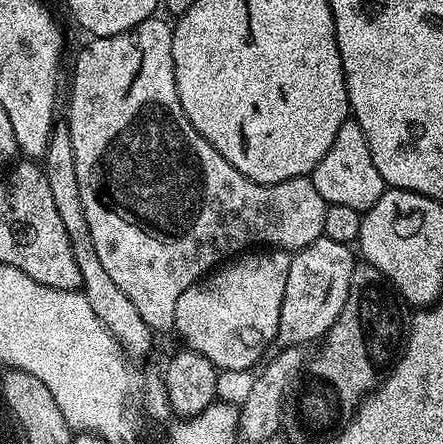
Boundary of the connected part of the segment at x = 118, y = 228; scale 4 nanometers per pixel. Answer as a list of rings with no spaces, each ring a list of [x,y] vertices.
[[[152,18],[141,22],[136,28],[130,28],[128,32],[113,34],[112,36],[96,36],[88,39],[88,44],[79,52],[75,60],[75,73],[71,76],[71,109],[67,112],[65,126],[71,135],[73,146],[73,158],[77,170],[77,186],[81,190],[81,206],[85,206],[85,222],[89,222],[89,234],[93,234],[93,247],[101,257],[101,263],[105,265],[105,271],[109,278],[121,286],[121,291],[128,296],[129,302],[137,306],[137,311],[149,326],[152,333],[171,332],[175,327],[175,311],[177,310],[177,298],[189,290],[189,286],[198,284],[204,276],[208,275],[216,266],[254,249],[256,246],[270,246],[275,250],[296,253],[301,248],[308,248],[313,242],[317,242],[323,236],[325,226],[325,214],[327,206],[321,194],[317,194],[317,186],[313,186],[310,176],[298,176],[289,178],[285,182],[276,184],[262,184],[253,182],[241,174],[217,150],[203,137],[201,133],[189,122],[185,110],[181,110],[181,98],[177,98],[177,82],[173,70],[173,28],[170,23]]]

